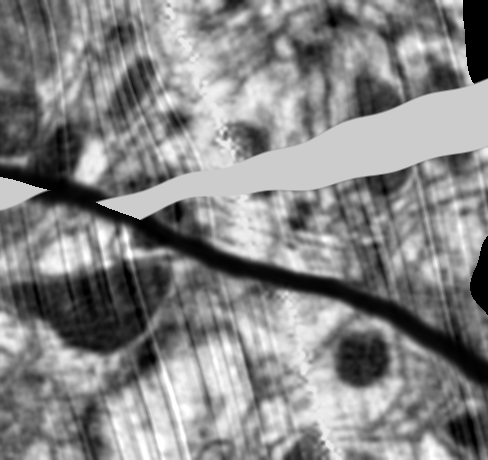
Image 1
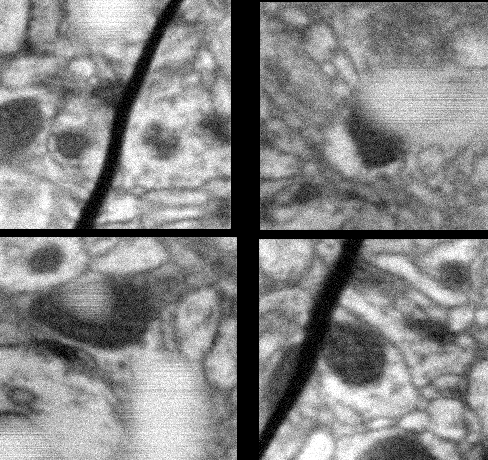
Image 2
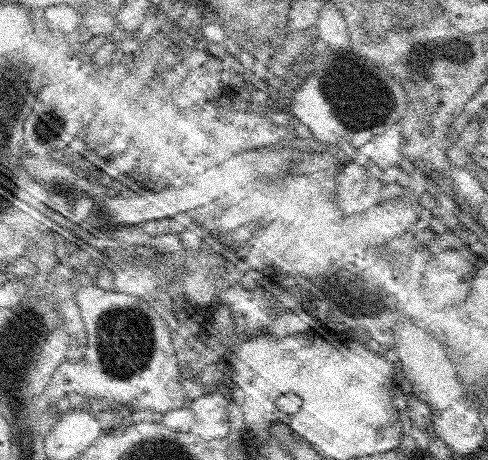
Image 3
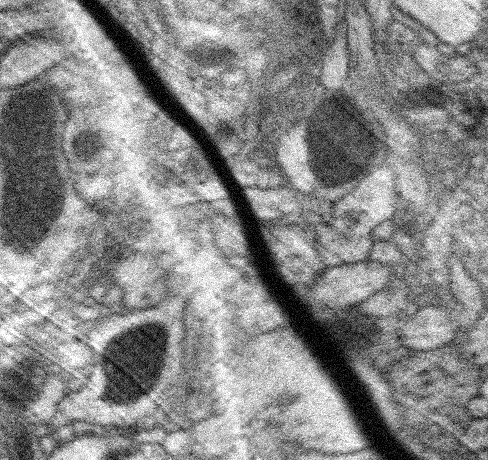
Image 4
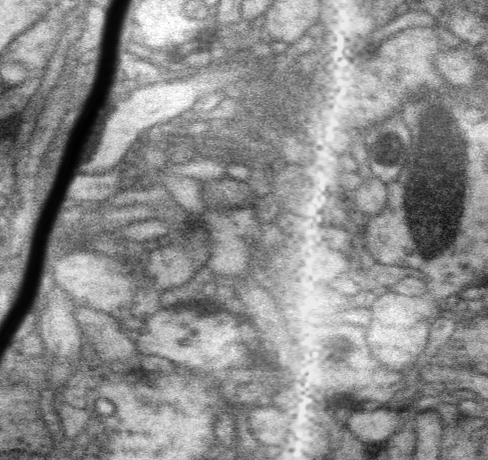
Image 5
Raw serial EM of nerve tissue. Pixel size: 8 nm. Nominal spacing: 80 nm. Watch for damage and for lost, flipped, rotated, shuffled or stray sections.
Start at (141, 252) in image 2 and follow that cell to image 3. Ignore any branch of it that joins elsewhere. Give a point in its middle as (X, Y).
(382, 223)

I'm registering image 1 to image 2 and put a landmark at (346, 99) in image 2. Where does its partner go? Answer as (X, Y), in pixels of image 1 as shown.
(89, 102)

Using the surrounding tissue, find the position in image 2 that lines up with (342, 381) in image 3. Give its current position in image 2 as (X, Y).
(74, 394)

